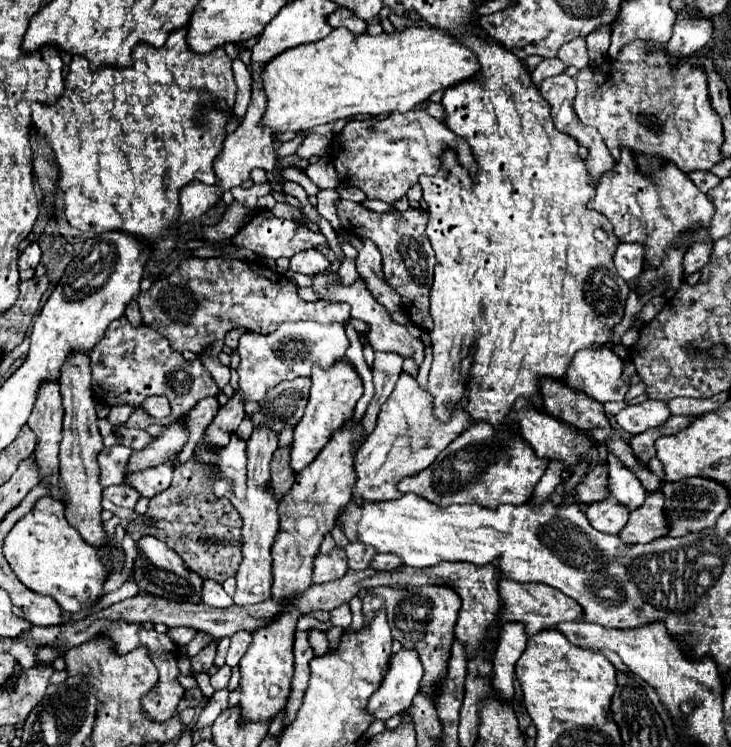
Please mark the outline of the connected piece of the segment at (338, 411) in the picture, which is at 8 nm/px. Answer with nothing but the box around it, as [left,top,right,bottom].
[290,360,362,474]

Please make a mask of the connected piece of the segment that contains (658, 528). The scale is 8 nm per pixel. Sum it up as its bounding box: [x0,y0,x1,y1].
[618,490,668,544]

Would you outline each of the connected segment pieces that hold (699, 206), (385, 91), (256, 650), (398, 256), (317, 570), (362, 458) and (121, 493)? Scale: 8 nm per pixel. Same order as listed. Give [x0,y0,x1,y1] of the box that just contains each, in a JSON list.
[[590,148,714,294],[262,24,478,132],[240,608,300,722],[338,200,434,332],[312,546,348,584],[352,372,470,504],[102,484,140,508]]

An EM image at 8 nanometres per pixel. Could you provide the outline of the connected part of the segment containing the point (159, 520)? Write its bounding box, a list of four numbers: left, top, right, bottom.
[126,460,242,584]

